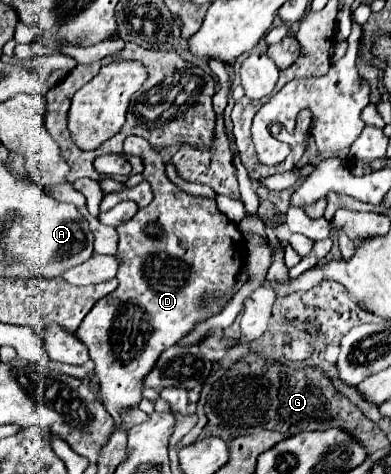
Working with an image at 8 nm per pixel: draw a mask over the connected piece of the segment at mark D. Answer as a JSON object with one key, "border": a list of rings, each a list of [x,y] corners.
{"border":[[[128,136],[123,150],[142,158],[142,176],[150,182],[154,200],[148,208],[138,210],[130,222],[118,226],[118,290],[94,304],[74,332],[86,344],[92,362],[102,362],[102,370],[94,372],[100,382],[100,400],[114,418],[116,430],[122,426],[120,414],[142,400],[144,376],[154,368],[160,354],[178,344],[198,320],[222,310],[224,302],[200,306],[200,296],[232,288],[244,258],[238,226],[216,208],[214,198],[192,196],[172,184],[166,178],[162,154],[150,148],[146,140]]]}

